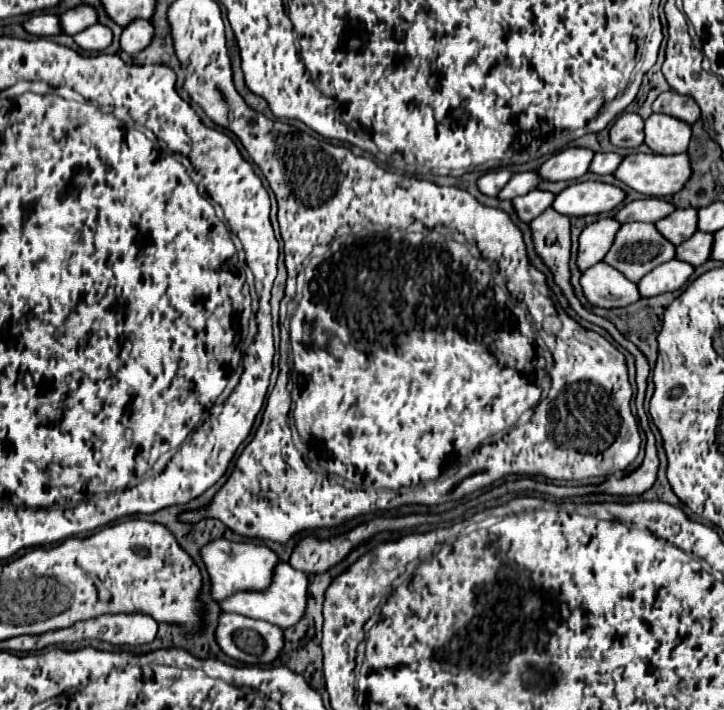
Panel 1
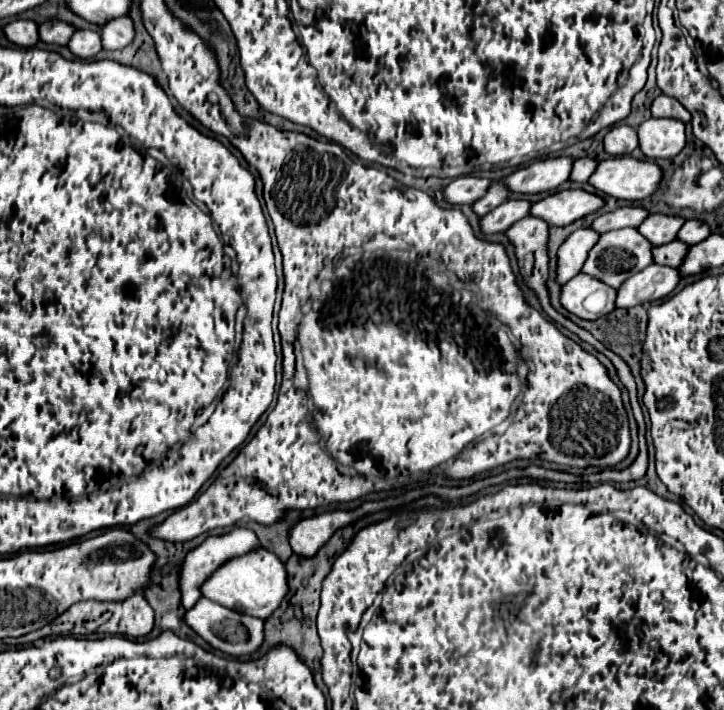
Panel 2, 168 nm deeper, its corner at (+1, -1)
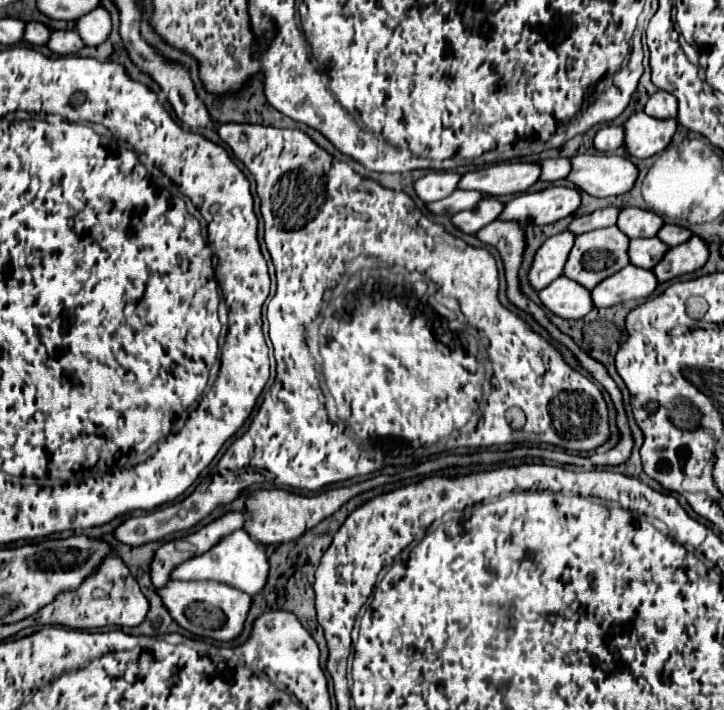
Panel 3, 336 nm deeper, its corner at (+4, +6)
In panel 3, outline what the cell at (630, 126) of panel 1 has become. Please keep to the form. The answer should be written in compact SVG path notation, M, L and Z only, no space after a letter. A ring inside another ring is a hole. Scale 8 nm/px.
M609 125L609 127L599 129L593 139L593 145L599 153L609 153L609 151L619 149L623 145L623 127Z

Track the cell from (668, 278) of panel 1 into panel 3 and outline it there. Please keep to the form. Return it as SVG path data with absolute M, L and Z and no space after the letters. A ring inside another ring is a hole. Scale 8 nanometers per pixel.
M635 265L623 267L619 273L603 279L593 291L595 307L613 307L629 299L645 299L657 287L657 277L651 269L637 269Z

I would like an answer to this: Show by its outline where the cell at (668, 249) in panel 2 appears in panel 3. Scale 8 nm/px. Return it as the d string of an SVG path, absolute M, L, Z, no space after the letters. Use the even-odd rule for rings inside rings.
M649 237L649 239L631 239L629 241L629 263L633 263L635 267L643 267L643 269L653 269L653 265L657 265L657 261L661 261L661 257L667 253L667 245L663 241L659 241L657 237Z

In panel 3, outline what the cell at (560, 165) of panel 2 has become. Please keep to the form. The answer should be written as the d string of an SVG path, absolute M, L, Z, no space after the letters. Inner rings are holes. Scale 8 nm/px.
M497 163L461 175L457 189L479 191L483 195L513 195L527 191L539 177L537 163Z

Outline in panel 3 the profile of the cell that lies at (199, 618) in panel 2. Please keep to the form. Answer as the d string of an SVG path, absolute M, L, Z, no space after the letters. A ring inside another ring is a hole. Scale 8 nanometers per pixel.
M171 579L167 581L165 587L157 589L157 595L161 597L165 609L169 611L169 615L179 627L187 629L193 635L209 637L217 641L235 639L241 633L249 607L251 607L251 597L245 591L225 585L225 583L217 583L217 581L175 581Z

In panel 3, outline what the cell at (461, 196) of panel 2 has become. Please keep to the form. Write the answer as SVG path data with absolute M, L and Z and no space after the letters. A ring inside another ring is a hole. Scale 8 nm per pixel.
M431 171L431 173L423 175L421 179L417 179L413 189L423 203L431 203L431 201L439 201L439 199L451 195L457 189L457 181L459 181L457 173Z

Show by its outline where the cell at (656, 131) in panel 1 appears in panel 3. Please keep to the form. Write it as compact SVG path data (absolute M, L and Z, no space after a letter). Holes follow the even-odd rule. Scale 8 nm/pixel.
M641 111L641 113L633 113L623 123L623 129L625 129L625 143L623 143L625 151L631 157L647 159L669 145L671 137L675 135L677 121L653 119Z

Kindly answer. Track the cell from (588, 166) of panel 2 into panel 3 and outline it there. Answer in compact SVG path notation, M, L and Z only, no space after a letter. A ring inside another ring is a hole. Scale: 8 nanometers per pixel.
M543 159L539 161L541 167L541 175L539 181L557 181L557 179L565 179L567 171L569 171L569 159Z

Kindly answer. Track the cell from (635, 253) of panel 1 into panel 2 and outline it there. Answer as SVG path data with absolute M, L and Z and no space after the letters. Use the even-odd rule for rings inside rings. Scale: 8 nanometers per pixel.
M620 228L620 230L602 234L596 248L592 248L592 252L588 254L588 260L582 268L582 272L592 274L598 280L604 280L612 288L620 288L624 284L624 280L638 274L646 266L650 266L654 262L652 244L644 236L640 236L640 232L636 232L636 230L638 228Z

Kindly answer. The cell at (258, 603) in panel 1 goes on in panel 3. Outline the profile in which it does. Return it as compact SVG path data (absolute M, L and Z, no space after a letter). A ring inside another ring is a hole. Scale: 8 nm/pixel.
M237 529L223 537L213 549L195 555L171 571L171 579L179 581L225 581L227 585L235 585L237 589L245 589L245 593L255 595L263 589L269 573L267 553L253 543L243 529Z

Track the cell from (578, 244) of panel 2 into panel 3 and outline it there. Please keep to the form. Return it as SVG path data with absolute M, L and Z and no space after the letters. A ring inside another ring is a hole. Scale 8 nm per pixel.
M563 231L559 235L549 237L545 245L539 247L539 251L535 253L533 265L527 273L527 279L535 291L545 289L551 281L561 277L563 265L567 261L569 249L573 247L573 241L575 241L575 235L569 231Z

